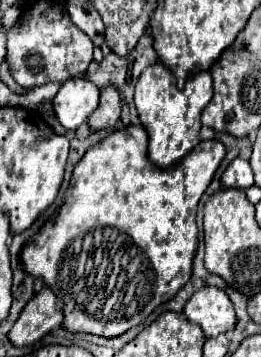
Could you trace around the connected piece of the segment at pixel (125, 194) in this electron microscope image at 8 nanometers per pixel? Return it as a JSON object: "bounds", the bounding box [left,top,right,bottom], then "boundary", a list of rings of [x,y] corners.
{"bounds":[20,125,226,337],"boundary":[[[128,125],[124,129],[118,129],[114,133],[110,133],[108,137],[104,137],[102,141],[98,141],[96,145],[92,145],[86,155],[78,161],[78,165],[74,167],[72,179],[70,179],[70,187],[68,187],[68,195],[64,205],[60,207],[58,215],[52,219],[52,225],[44,225],[22,249],[20,253],[20,261],[24,271],[28,271],[32,277],[40,277],[46,287],[50,287],[62,301],[64,301],[64,329],[70,333],[92,333],[92,335],[100,335],[100,337],[118,337],[122,333],[126,333],[128,329],[136,327],[138,323],[142,323],[158,305],[170,301],[178,289],[190,279],[192,275],[192,259],[196,255],[196,247],[198,247],[198,229],[196,229],[196,207],[198,201],[202,197],[202,193],[206,191],[206,187],[210,185],[214,171],[218,169],[220,161],[224,159],[226,151],[224,145],[220,145],[220,141],[202,141],[200,145],[196,145],[180,163],[168,167],[168,169],[160,169],[156,167],[148,155],[146,155],[146,145],[148,145],[148,137],[144,127],[140,125]]]}

